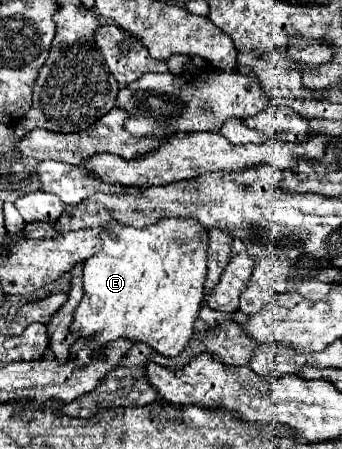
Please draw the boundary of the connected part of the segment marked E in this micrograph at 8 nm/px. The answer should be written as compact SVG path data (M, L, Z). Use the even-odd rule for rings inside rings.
M160 219L160 223L148 229L122 227L112 223L108 229L104 229L102 249L84 263L84 299L78 305L70 325L70 333L80 339L90 339L86 347L76 351L76 365L84 367L92 357L102 359L104 347L116 339L146 343L164 357L180 355L192 337L192 327L198 319L198 311L204 299L204 281L208 273L206 249L208 235L192 219ZM110 231L116 233L118 239L110 239Z

